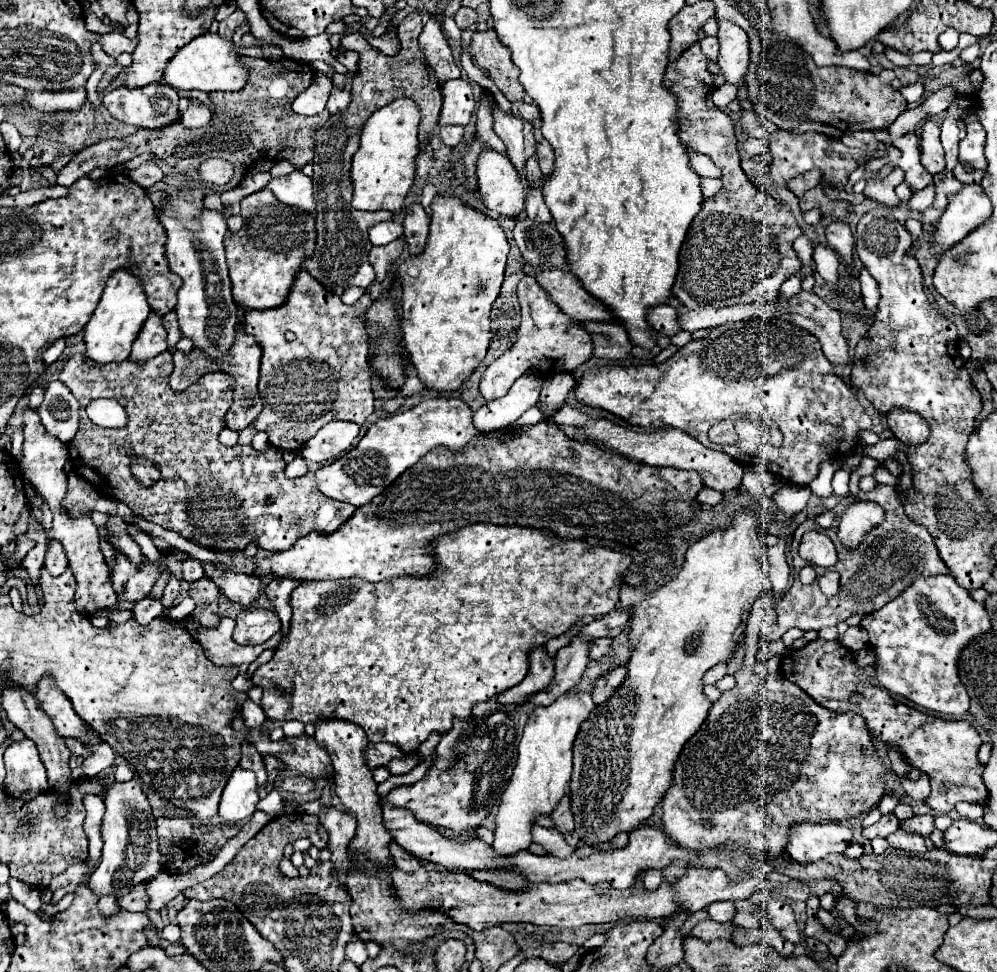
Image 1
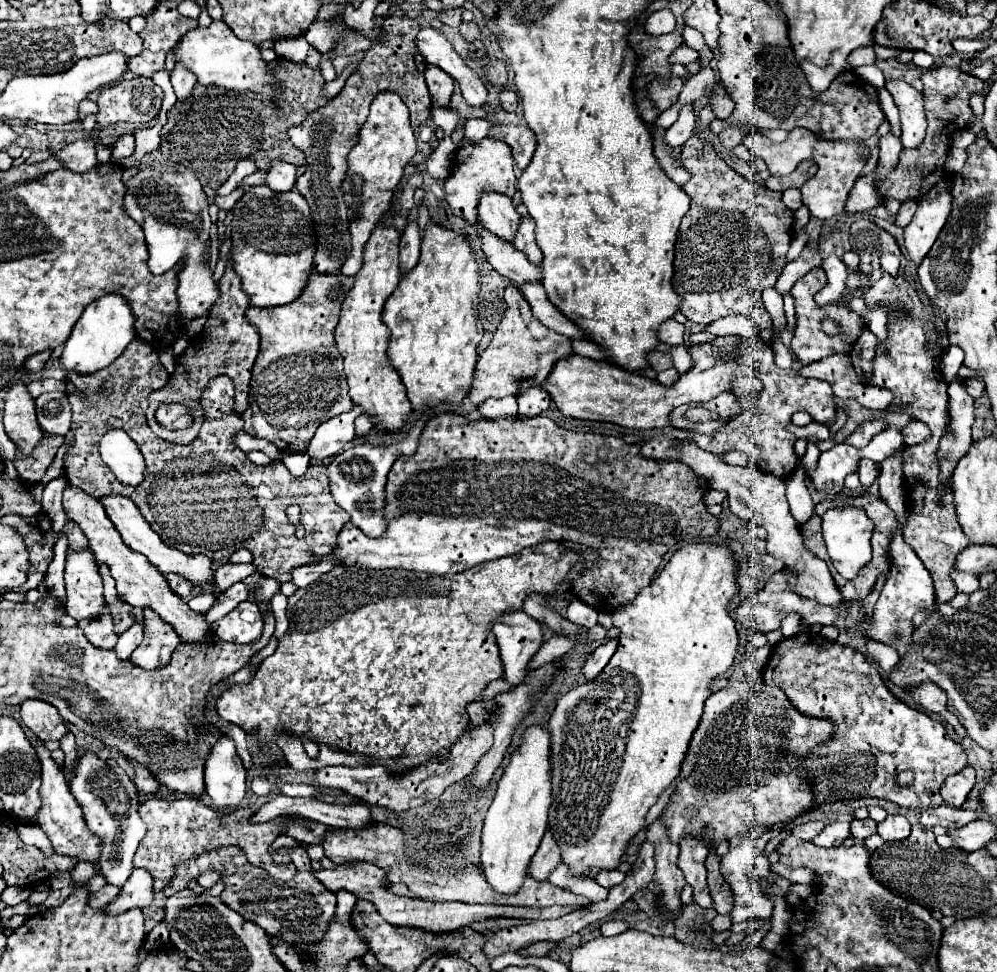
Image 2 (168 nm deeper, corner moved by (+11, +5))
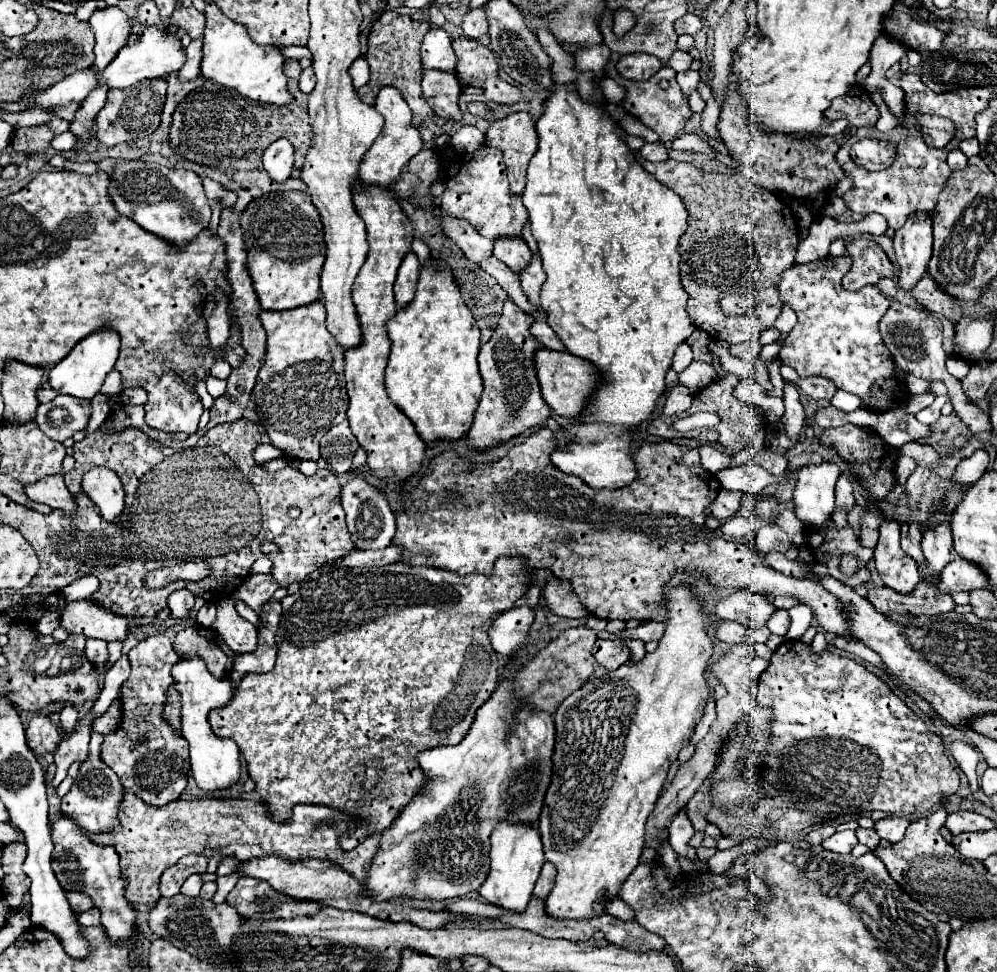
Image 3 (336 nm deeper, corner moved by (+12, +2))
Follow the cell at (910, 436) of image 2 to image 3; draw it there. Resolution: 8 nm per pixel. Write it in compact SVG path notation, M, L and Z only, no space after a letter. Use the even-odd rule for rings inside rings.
M908 442L902 446L902 454L912 456L916 460L918 466L926 466L926 468L936 468L938 466L938 454L934 452L934 448L930 444L922 444L922 442Z

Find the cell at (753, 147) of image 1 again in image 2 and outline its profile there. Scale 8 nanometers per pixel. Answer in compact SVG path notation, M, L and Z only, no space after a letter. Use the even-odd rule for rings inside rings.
M793 129L789 133L789 137L783 143L771 143L771 139L767 139L761 133L751 133L745 139L747 147L767 163L767 169L771 175L783 175L783 173L791 173L803 159L813 159L819 165L817 177L811 177L803 187L803 203L809 209L809 213L817 219L833 219L837 215L843 213L847 195L851 191L851 187L855 185L859 171L865 167L867 159L859 157L859 151L865 149L865 145L861 143L841 143L841 141L823 141L817 139L811 131L807 129Z

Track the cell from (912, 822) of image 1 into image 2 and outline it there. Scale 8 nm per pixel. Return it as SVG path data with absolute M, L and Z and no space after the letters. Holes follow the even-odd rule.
M939 805L935 809L925 809L921 811L921 823L925 827L935 827L941 825L945 829L959 829L965 827L971 821L977 821L979 815L975 811L967 811L967 809L955 809L955 807L947 807L947 805Z

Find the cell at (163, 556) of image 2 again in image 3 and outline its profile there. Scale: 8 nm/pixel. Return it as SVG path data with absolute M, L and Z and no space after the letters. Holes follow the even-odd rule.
M96 468L84 474L82 482L84 494L100 508L106 522L118 522L124 512L124 490L120 478L108 468Z

